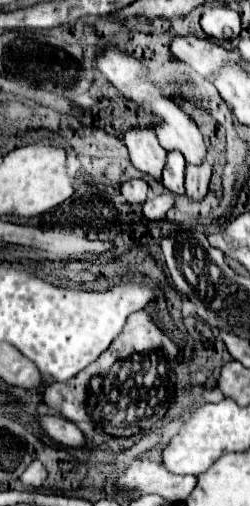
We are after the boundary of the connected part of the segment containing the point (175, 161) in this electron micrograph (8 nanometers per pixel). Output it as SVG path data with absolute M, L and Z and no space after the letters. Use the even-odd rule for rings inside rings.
M168 152L166 158L166 166L162 172L162 184L174 192L174 194L182 194L184 192L184 156L180 156L180 152Z

